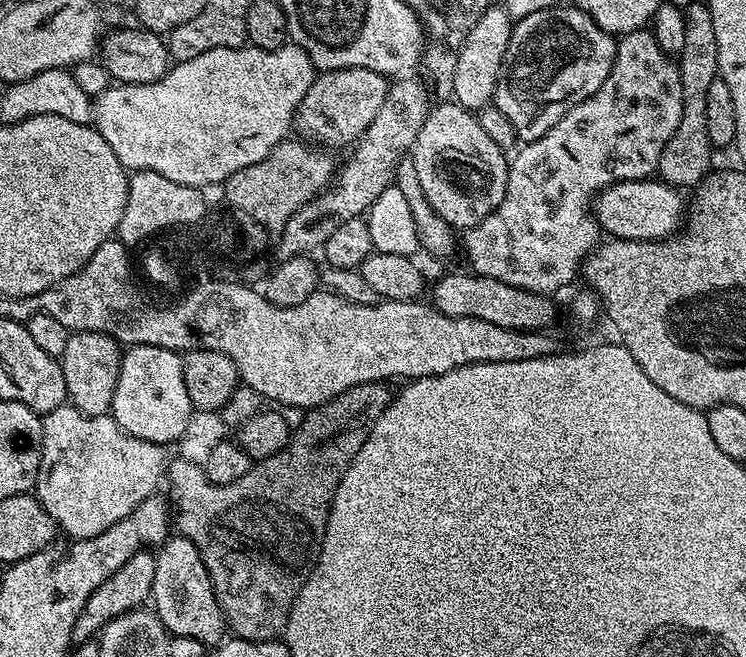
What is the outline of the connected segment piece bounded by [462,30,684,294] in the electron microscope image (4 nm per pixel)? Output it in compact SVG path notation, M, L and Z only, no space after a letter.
M641 30L639 32L623 33L616 45L614 66L610 70L606 82L602 82L602 86L598 86L598 90L594 90L594 94L590 94L590 98L578 102L578 106L574 106L561 120L554 122L554 126L550 126L550 130L546 130L546 134L542 134L542 138L527 141L523 145L524 149L521 147L515 153L517 156L513 155L511 157L508 165L508 185L502 202L489 216L482 218L482 222L478 222L474 227L467 229L463 233L462 252L468 255L467 267L475 272L477 276L498 278L498 282L506 282L506 286L518 286L522 290L543 292L545 294L553 294L552 292L558 291L559 288L566 287L575 276L577 279L581 275L584 259L594 251L602 240L602 229L590 215L589 209L588 212L584 209L584 203L588 199L589 203L599 193L600 189L608 188L611 184L617 184L620 180L643 180L651 177L660 167L662 150L666 146L666 142L670 142L674 130L678 130L683 105L684 95L682 94L679 63L673 57L665 54L662 46L658 46L658 42L652 36L651 31Z

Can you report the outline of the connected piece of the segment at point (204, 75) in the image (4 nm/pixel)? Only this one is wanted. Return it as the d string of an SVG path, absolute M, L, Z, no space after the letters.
M287 42L278 49L270 50L253 46L215 48L214 50L206 50L206 54L198 54L198 58L173 63L162 79L149 84L113 83L111 87L94 97L91 123L98 130L98 134L102 134L102 138L106 138L110 150L114 150L118 162L122 162L122 166L129 173L153 172L154 174L162 174L162 178L170 178L170 182L178 182L182 186L190 186L191 188L203 189L204 184L220 186L230 178L230 174L242 170L242 166L254 166L254 162L262 162L262 158L266 158L266 154L270 154L270 150L274 150L274 146L289 135L294 124L296 108L300 105L300 100L306 94L306 90L310 90L312 81L316 79L317 75L318 70L310 62L306 50L293 42Z

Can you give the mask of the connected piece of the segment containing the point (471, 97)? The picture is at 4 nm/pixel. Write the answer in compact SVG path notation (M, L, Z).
M493 6L474 22L474 26L464 36L464 42L460 45L451 65L452 96L455 103L461 108L479 110L487 108L493 103L496 94L496 83L500 73L500 61L506 54L508 39L512 37L512 25L514 21L508 16L503 6Z

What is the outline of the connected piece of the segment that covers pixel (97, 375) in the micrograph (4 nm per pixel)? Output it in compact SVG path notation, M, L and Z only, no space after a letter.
M74 332L69 335L65 352L59 356L62 366L62 378L66 378L66 390L68 391L67 403L72 404L82 414L87 416L107 416L112 411L112 399L114 398L114 386L120 373L121 345L113 336L106 332Z

